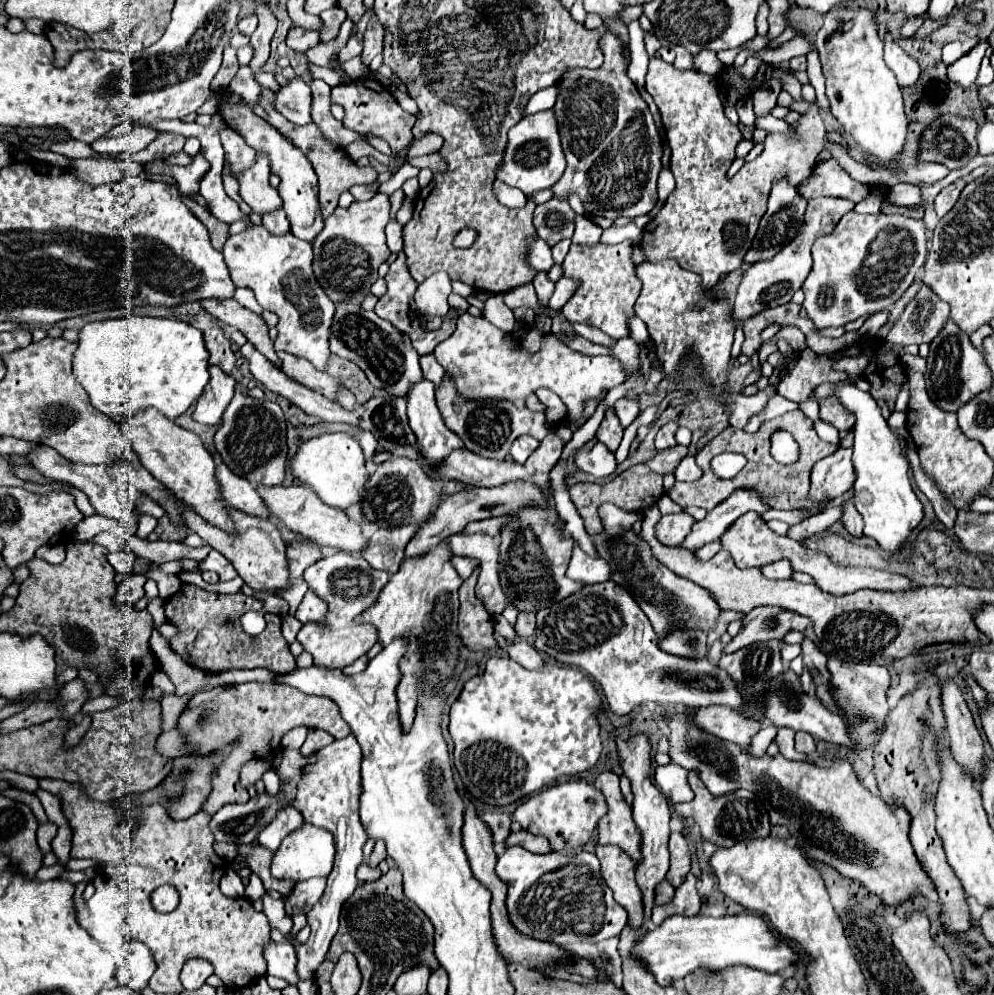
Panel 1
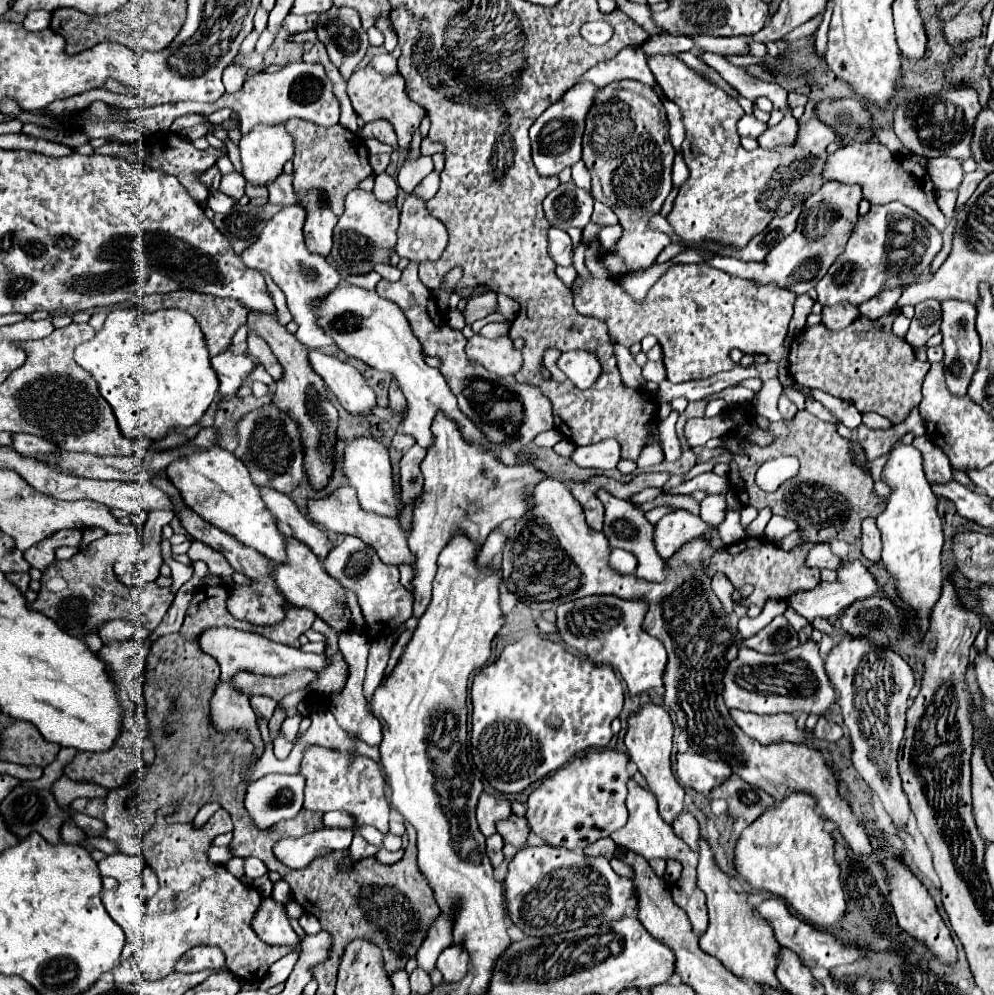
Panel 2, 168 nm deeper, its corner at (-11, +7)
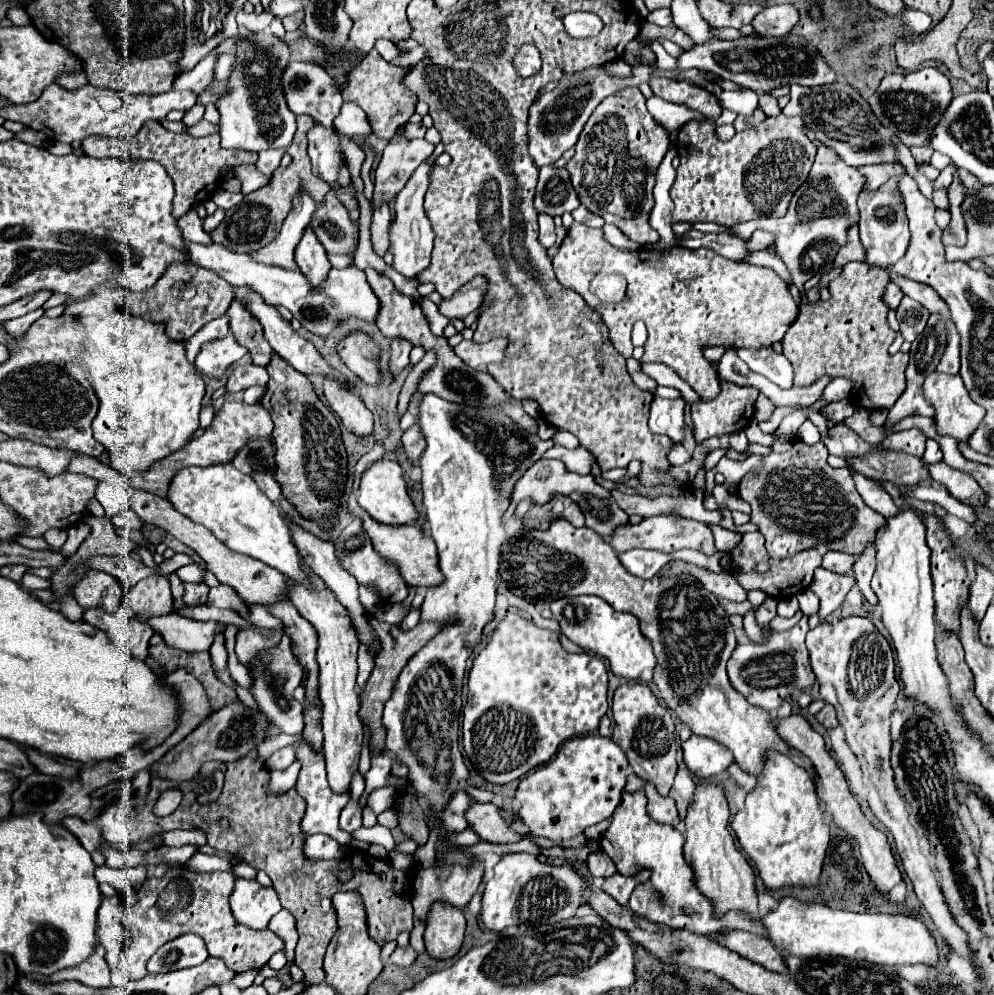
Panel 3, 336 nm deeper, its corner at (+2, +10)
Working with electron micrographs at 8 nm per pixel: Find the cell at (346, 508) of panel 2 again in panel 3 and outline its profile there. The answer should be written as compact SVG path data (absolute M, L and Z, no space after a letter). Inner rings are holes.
M354 492L350 494L350 500L348 500L348 510L350 514L354 516L360 516L364 520L364 530L368 532L368 536L372 538L374 542L374 548L378 550L380 556L396 562L400 566L400 574L402 578L414 586L414 588L430 588L430 586L438 586L442 584L442 572L438 572L438 550L436 550L436 544L432 542L432 536L428 536L422 528L416 528L416 526L384 526L384 524L378 524L374 522L366 510L362 510L354 498Z

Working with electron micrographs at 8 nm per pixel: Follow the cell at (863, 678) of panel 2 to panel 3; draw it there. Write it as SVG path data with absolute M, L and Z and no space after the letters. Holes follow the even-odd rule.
M850 616L850 618L836 620L836 622L822 622L816 628L812 628L808 632L808 636L806 636L806 646L810 650L812 670L814 670L814 674L818 678L818 684L820 684L820 698L826 700L828 704L832 704L838 710L838 722L846 730L846 742L850 744L852 752L858 756L858 760L862 764L864 784L868 786L868 792L870 792L868 794L870 808L874 810L874 814L882 822L882 826L892 832L894 842L896 842L896 850L898 850L898 854L902 858L902 866L904 866L906 874L910 876L910 880L914 884L914 892L916 892L918 900L924 904L924 908L932 916L932 920L934 920L936 928L940 930L942 938L946 940L948 948L958 952L968 962L972 962L972 966L976 970L974 956L972 956L972 950L968 946L968 936L956 924L954 916L950 916L950 908L948 908L948 904L946 904L946 900L942 896L942 888L940 888L928 860L920 852L916 830L908 824L906 806L904 806L904 802L902 802L902 798L900 798L900 794L896 792L896 786L894 786L894 772L890 768L890 748L892 748L892 742L890 742L890 716L894 712L894 702L896 702L896 696L900 692L900 686L898 686L896 674L894 674L894 658L892 658L892 648L888 644L888 640L876 630L876 626L872 624L870 618L866 618L866 616Z

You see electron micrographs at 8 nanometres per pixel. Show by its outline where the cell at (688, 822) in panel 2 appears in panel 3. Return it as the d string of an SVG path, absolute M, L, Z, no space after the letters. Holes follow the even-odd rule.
M644 784L644 792L648 798L648 814L652 820L656 820L660 824L670 824L670 826L676 826L680 822L676 804L672 798L658 796L658 790L652 784Z

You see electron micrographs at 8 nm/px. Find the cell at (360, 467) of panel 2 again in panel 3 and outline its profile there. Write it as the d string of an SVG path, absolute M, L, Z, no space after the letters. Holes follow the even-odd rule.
M378 460L374 462L360 480L360 498L358 504L368 512L368 516L380 524L388 526L402 526L402 524L414 524L418 520L418 512L414 508L414 502L408 494L408 486L404 480L404 470L400 464L392 460Z

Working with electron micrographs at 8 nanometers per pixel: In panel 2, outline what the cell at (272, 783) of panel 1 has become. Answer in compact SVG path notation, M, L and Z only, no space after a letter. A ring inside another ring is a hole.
M281 735L273 741L273 753L275 753L275 757L277 757L277 759L281 759L281 761L289 757L291 749L293 749L293 743L291 743L291 741L287 741L287 739L285 739L285 737L281 737Z

